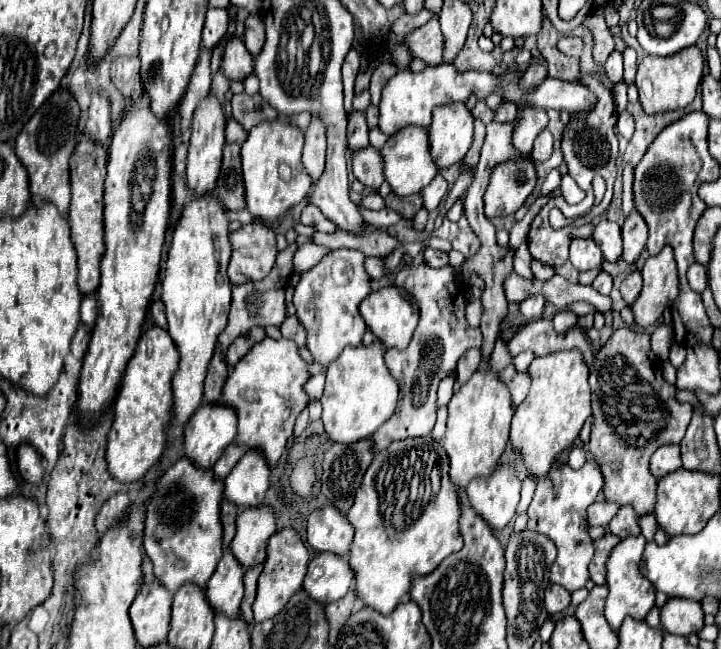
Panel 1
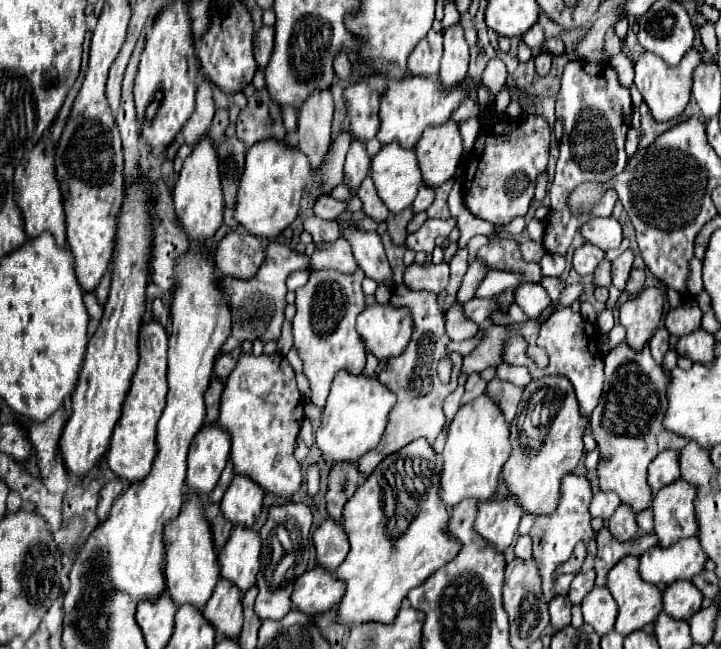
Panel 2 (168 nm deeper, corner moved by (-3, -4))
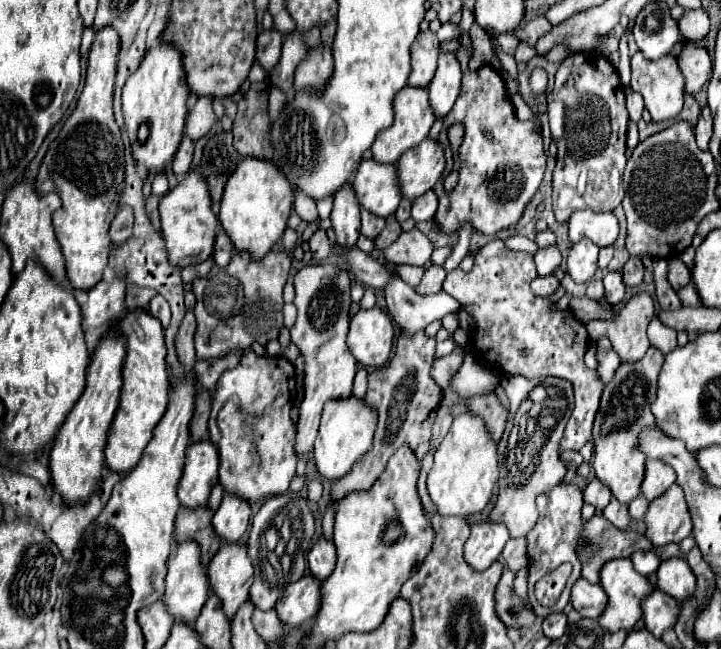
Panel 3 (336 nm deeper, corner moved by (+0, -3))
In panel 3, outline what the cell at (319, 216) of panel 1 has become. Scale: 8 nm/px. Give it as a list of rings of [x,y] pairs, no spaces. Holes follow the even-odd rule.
[[[319,229],[313,233],[311,241],[309,241],[309,247],[311,247],[311,253],[313,253],[313,259],[317,263],[323,263],[329,255],[331,255],[331,241],[327,239],[325,231]]]

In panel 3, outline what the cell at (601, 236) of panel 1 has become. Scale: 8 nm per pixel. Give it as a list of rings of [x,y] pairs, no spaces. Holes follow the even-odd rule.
[[[575,211],[569,219],[569,241],[577,243],[581,237],[591,239],[599,247],[613,245],[619,233],[617,217],[611,211]]]

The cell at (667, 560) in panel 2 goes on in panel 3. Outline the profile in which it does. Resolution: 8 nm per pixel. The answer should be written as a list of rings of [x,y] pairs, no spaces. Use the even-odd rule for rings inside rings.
[[[651,549],[651,551],[635,551],[631,555],[631,561],[635,565],[635,569],[641,573],[641,575],[649,575],[649,573],[655,573],[661,559],[657,557],[657,553]]]

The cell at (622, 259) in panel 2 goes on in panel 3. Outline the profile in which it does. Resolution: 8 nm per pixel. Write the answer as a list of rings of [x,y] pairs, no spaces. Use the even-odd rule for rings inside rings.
[[[609,273],[603,279],[605,285],[605,299],[609,305],[619,305],[625,297],[625,283],[621,279],[621,273]]]

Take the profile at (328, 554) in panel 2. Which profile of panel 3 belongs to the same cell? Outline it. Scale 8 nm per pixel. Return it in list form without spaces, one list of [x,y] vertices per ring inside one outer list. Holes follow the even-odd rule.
[[[321,537],[311,547],[311,551],[307,553],[307,563],[309,563],[311,575],[319,581],[325,581],[335,567],[335,545],[333,545],[333,541],[327,541]]]

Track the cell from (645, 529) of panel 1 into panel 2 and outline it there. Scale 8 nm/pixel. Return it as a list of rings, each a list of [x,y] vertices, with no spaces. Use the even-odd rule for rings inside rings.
[[[646,508],[646,510],[642,510],[640,514],[636,514],[636,522],[638,522],[638,526],[640,526],[642,532],[650,534],[650,532],[654,530],[654,526],[652,526],[652,510]]]

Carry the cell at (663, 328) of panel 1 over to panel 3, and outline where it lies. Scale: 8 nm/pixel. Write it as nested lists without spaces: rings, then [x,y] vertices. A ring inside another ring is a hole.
[[[655,317],[649,323],[649,341],[653,347],[659,347],[663,353],[669,353],[671,349],[677,347],[677,331],[673,331],[671,327],[665,327],[663,323],[659,323],[659,319]]]

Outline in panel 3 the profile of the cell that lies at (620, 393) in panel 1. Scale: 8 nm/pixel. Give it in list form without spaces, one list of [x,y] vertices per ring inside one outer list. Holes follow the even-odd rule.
[[[649,347],[645,357],[637,363],[621,363],[615,371],[615,379],[603,389],[601,405],[595,417],[593,441],[593,469],[599,481],[603,481],[611,493],[625,505],[629,505],[641,489],[643,471],[645,471],[645,455],[639,451],[637,437],[645,427],[655,425],[651,415],[651,403],[657,391],[657,375],[663,365],[663,353],[657,347]]]

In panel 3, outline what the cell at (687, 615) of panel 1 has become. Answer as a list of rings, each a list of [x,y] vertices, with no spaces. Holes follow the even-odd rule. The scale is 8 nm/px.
[[[671,557],[657,569],[657,587],[677,601],[687,599],[695,591],[695,575],[683,557]]]

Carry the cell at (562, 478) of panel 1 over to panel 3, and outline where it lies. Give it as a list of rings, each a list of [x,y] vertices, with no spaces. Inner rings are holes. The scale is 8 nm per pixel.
[[[561,483],[555,489],[551,489],[549,493],[543,493],[537,497],[537,509],[539,509],[539,519],[537,525],[527,533],[527,543],[529,543],[529,595],[531,595],[531,603],[533,603],[533,611],[541,617],[553,613],[563,611],[563,607],[569,603],[569,593],[573,583],[581,577],[581,563],[577,557],[577,539],[581,533],[581,507],[583,507],[583,495],[581,489],[571,485],[571,483]],[[561,563],[571,563],[573,565],[573,573],[567,579],[567,585],[561,593],[561,597],[557,599],[557,603],[551,609],[543,609],[543,605],[535,599],[533,589],[535,583],[545,577],[549,571],[557,569]]]

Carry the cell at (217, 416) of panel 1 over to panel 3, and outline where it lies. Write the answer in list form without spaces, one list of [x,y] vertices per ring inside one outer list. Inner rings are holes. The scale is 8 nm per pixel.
[[[197,441],[187,449],[183,475],[177,485],[177,497],[183,507],[197,509],[205,507],[211,489],[217,485],[219,455],[213,443]]]

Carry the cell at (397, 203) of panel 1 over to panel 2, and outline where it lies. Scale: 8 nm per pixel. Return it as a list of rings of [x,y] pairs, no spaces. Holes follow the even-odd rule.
[[[406,208],[406,210],[398,212],[398,214],[394,214],[394,212],[388,214],[388,218],[386,218],[386,222],[388,222],[388,234],[390,234],[390,238],[392,238],[394,244],[402,244],[406,240],[406,234],[408,234],[406,226],[408,226],[408,222],[412,218],[414,218],[414,214],[412,214],[410,208]]]

